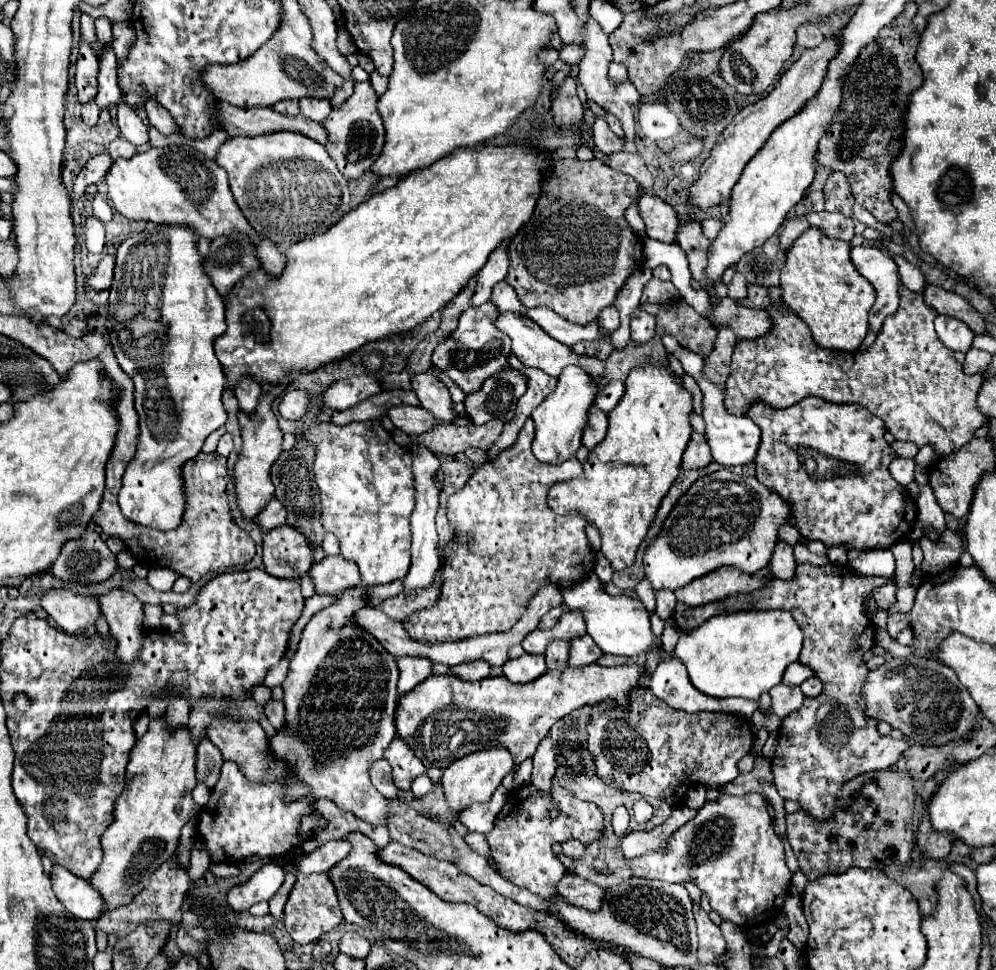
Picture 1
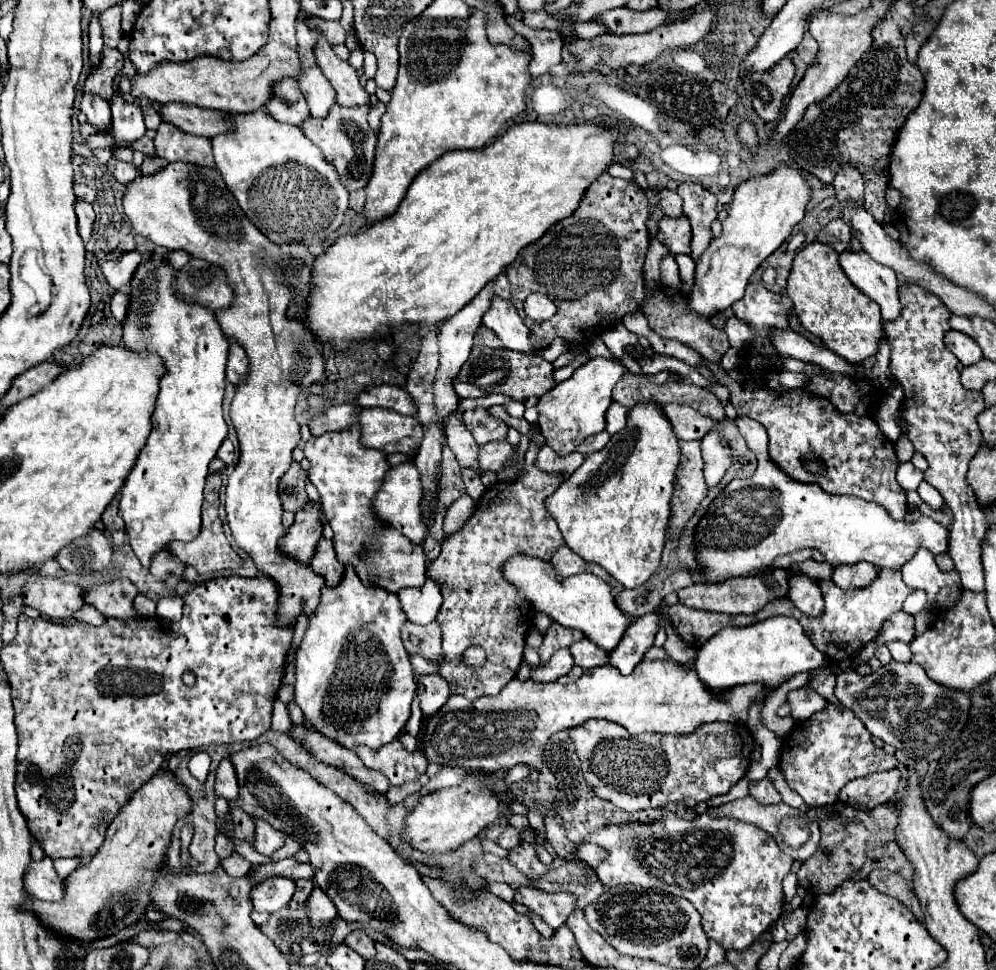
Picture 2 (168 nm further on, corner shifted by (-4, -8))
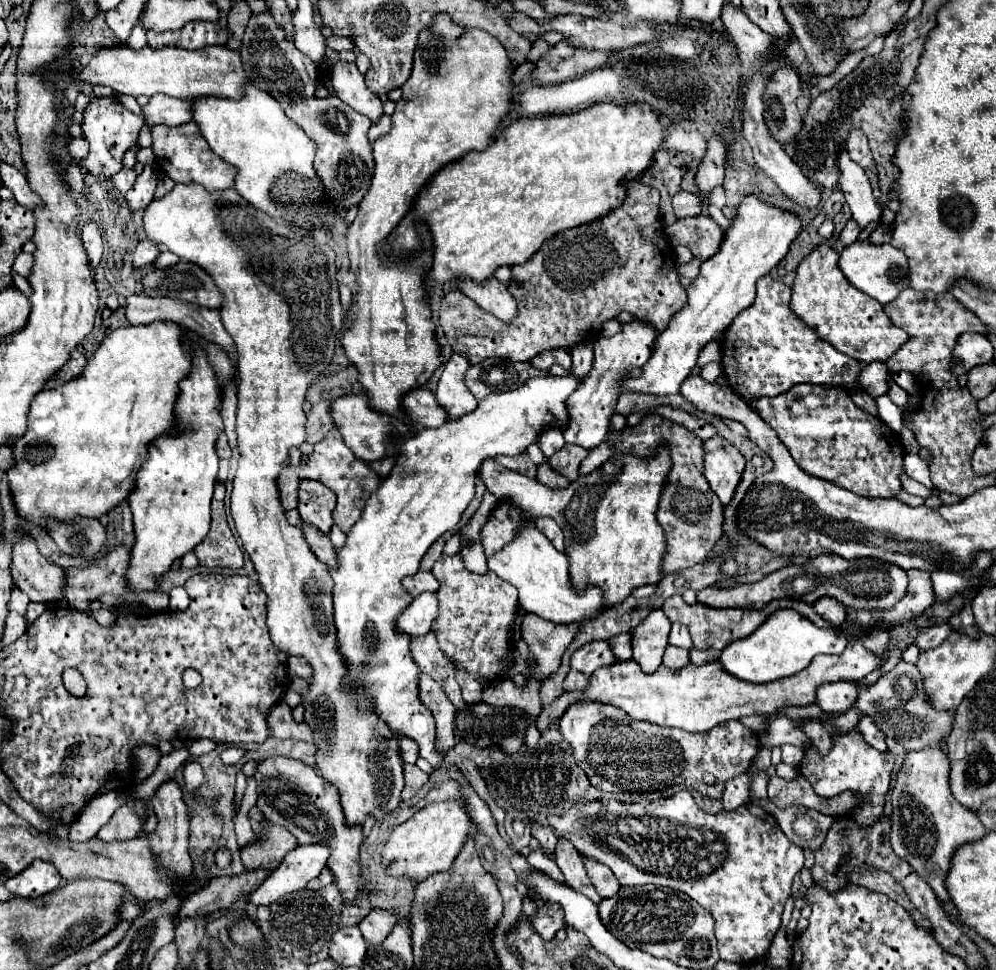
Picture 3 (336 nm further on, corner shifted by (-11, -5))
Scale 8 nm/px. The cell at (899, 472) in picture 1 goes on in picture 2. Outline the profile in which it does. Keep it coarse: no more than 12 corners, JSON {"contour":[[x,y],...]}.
{"contour":[[912,462],[898,466],[896,480],[904,490],[916,490],[924,474]]}

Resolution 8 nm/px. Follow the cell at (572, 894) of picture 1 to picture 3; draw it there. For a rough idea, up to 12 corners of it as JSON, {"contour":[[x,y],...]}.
{"contour":[[543,905],[533,917],[533,929],[551,941],[565,927],[557,905]]}

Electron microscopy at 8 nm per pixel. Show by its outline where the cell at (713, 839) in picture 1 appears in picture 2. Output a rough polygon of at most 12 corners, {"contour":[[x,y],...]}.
{"contour":[[736,818],[586,836],[604,886],[690,900],[746,950],[784,912],[792,858]]}

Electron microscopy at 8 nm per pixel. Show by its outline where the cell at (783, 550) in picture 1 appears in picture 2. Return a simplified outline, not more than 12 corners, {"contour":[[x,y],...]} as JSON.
{"contour":[[790,574],[788,598],[808,616],[824,608],[822,592],[806,574]]}

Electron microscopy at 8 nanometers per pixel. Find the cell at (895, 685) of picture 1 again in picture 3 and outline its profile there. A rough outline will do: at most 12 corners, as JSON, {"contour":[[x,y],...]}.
{"contour":[[899,661],[853,707],[905,749],[945,741],[953,713],[927,705]]}

